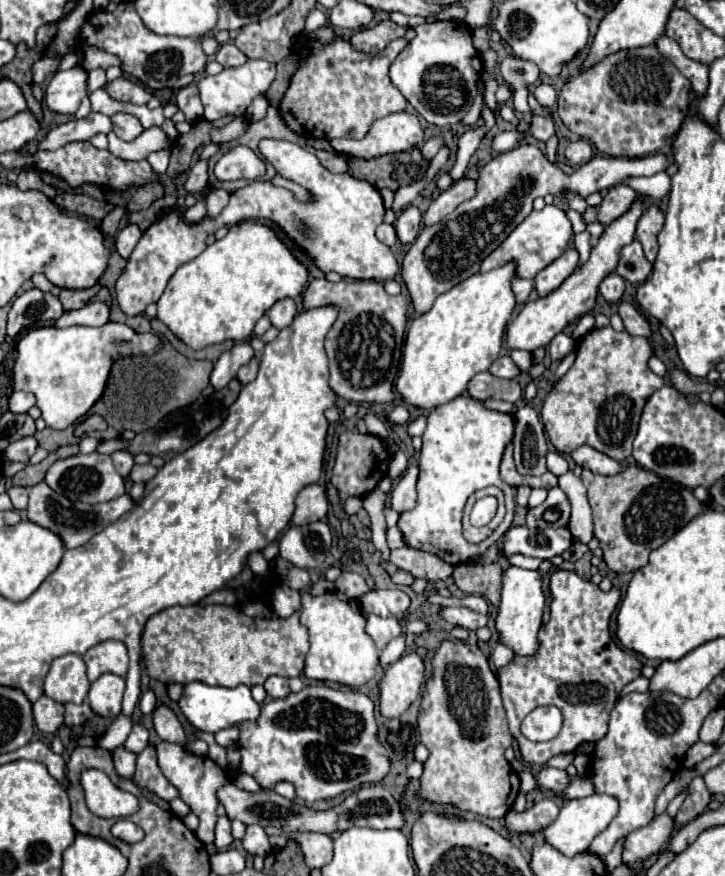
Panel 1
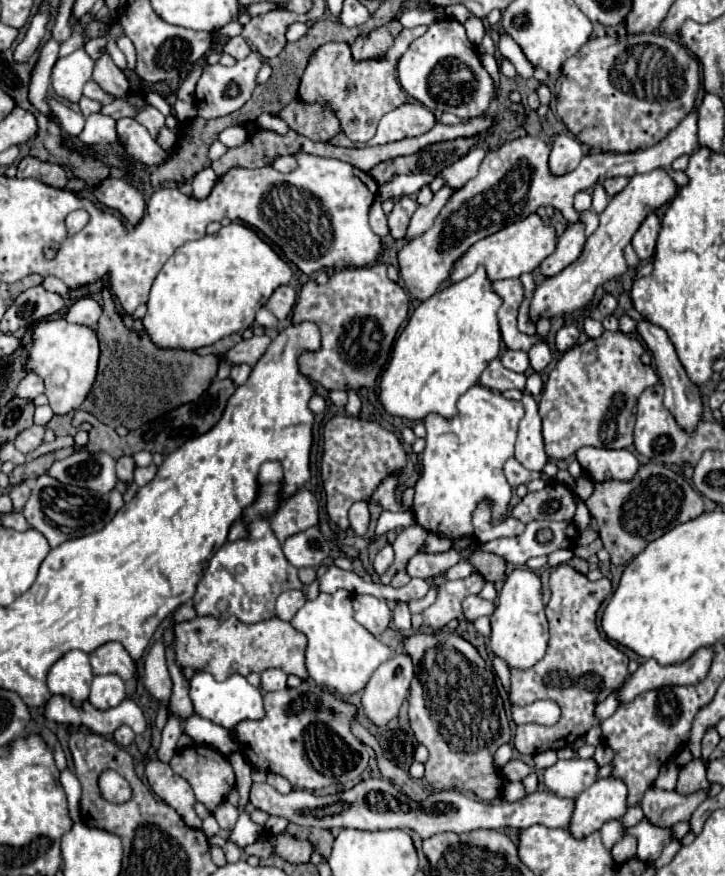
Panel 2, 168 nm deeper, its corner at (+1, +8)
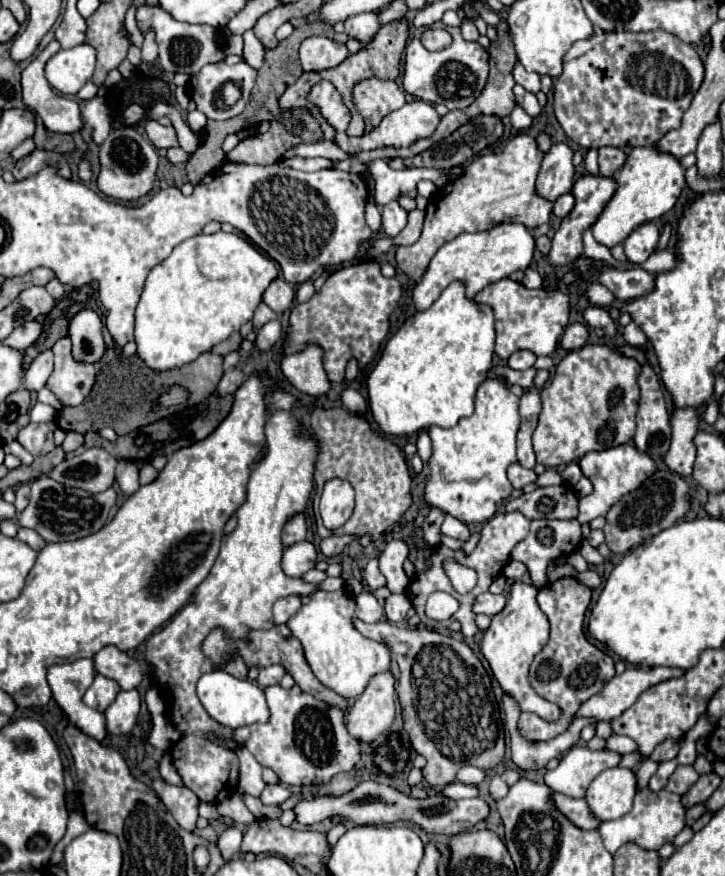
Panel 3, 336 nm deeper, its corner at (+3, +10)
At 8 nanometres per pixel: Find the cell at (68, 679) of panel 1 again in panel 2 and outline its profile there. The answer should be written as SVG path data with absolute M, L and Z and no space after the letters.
M71 651L63 655L47 675L49 691L53 695L63 695L71 699L75 707L81 707L81 703L87 701L91 681L93 681L93 671L89 655L83 651Z

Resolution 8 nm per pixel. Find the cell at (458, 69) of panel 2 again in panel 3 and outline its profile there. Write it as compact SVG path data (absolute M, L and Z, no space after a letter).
M437 23L437 27L449 31L453 37L453 43L439 53L431 53L419 41L421 31L415 31L411 43L405 49L403 87L407 93L415 95L421 101L427 101L433 105L441 103L447 109L467 109L479 97L481 89L485 89L485 81L489 75L489 65L487 65L489 53L479 43L465 41L459 27L447 27L443 23Z

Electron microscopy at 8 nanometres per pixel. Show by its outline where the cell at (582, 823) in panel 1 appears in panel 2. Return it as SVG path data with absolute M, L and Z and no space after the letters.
M617 777L597 779L575 799L569 831L581 839L599 831L605 821L621 819L627 811L627 785Z

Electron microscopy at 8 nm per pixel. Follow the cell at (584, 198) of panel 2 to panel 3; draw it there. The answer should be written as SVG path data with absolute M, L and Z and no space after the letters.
M565 193L565 195L561 195L561 197L555 201L553 213L555 213L557 217L561 217L561 219L563 219L565 215L569 215L569 213L571 213L573 205L575 205L575 197L573 197L571 193Z

